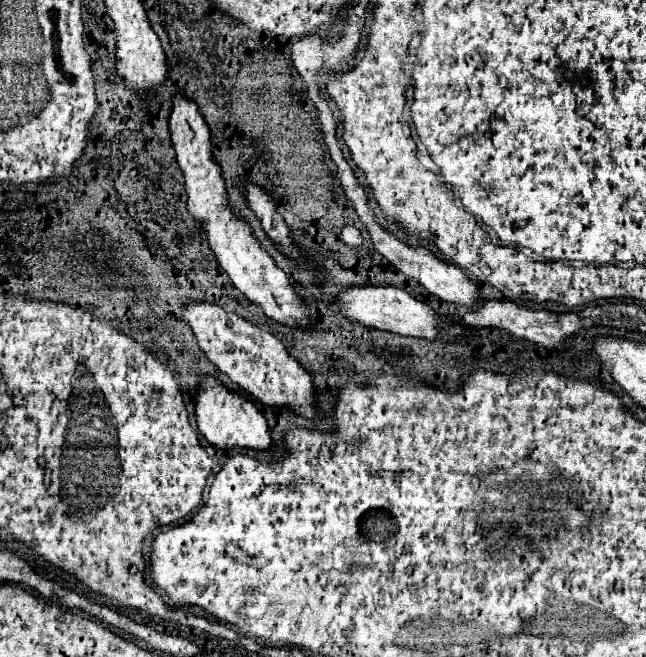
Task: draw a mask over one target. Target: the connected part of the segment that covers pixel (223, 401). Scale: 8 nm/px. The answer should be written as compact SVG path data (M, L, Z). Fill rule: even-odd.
M206 375L196 391L196 423L200 433L220 449L232 447L248 447L248 449L268 449L272 445L272 437L268 433L266 419L256 403L242 397L236 391L226 389L216 377Z

